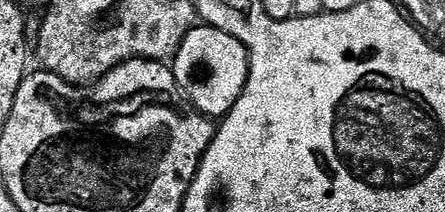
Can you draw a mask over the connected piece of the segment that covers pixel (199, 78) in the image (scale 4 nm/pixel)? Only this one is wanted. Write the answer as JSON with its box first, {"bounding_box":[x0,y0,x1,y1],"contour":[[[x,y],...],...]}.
{"bounding_box":[170,24,250,120],"contour":[[[207,24],[193,25],[170,65],[188,103],[213,120],[223,119],[232,111],[246,88],[250,69],[246,47],[234,36]]]}

